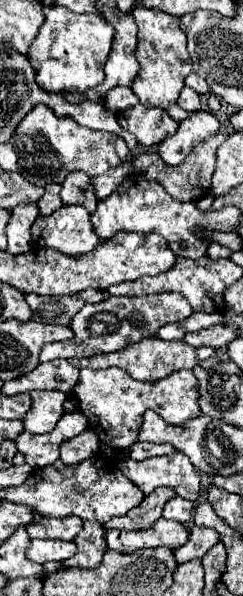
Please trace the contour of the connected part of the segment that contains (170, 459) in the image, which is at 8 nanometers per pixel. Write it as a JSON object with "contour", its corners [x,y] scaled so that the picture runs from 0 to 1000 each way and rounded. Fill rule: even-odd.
{"contour":[[[708,760],[675,767],[634,767],[601,773],[543,773],[502,770],[486,787],[551,807],[601,831],[626,827],[642,817],[683,814],[724,820],[724,827],[757,837],[807,841],[823,831],[823,797],[815,787],[765,770],[749,760]]]}

